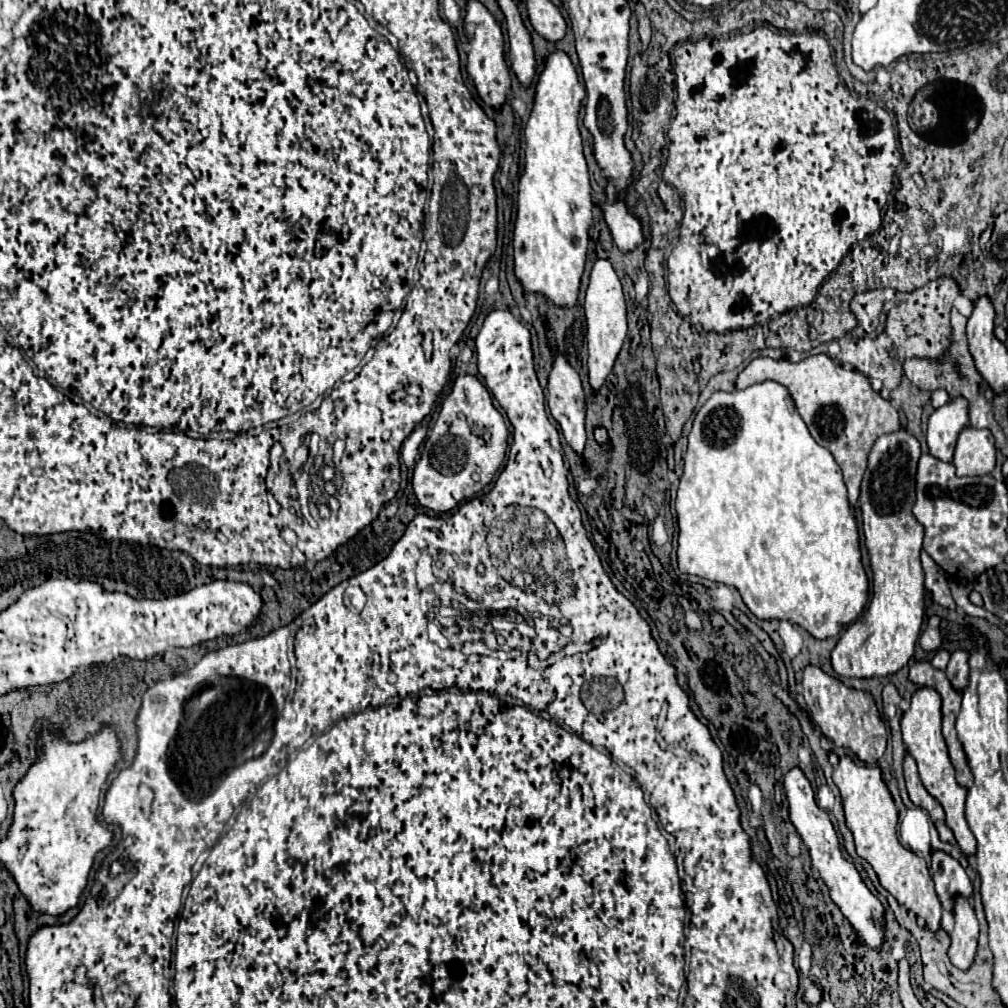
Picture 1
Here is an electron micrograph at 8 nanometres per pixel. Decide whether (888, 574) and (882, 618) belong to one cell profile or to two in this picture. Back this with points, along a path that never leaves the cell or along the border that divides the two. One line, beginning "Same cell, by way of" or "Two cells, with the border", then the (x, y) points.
Same cell, by way of (884, 590)

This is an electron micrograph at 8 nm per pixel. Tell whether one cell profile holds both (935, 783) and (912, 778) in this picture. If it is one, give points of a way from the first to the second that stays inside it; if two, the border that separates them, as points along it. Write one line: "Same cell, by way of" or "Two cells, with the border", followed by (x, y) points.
Two cells, with the border (906, 753), (909, 753), (915, 759), (923, 786), (925, 786), (927, 792), (934, 796), (943, 806), (947, 826), (953, 831), (958, 845)

